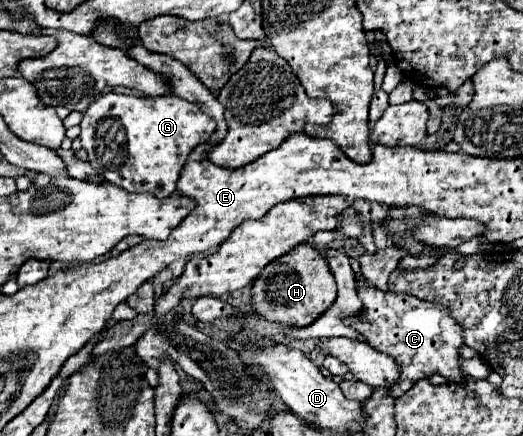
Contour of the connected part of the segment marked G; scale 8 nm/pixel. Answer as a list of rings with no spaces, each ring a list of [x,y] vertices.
[[[108,92],[100,94],[88,106],[80,128],[88,162],[106,182],[128,192],[150,192],[156,198],[168,198],[176,190],[180,168],[190,150],[210,138],[216,130],[216,122],[196,104],[174,94],[148,98]]]

